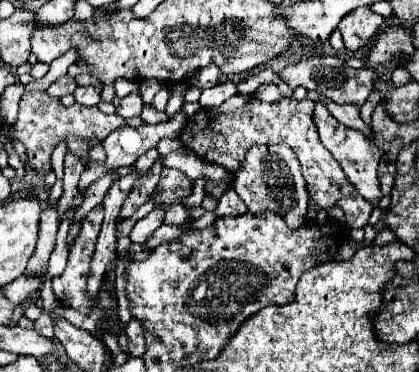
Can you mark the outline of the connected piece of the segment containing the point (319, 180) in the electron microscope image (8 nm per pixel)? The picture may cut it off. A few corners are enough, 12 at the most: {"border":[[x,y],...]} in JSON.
{"border":[[234,95],[188,117],[180,141],[238,171],[252,145],[286,143],[322,209],[350,227],[374,207],[322,147],[314,101]]}

